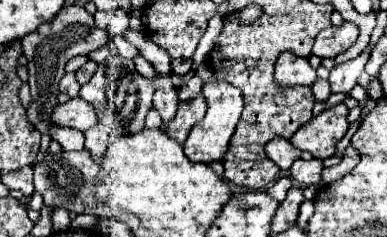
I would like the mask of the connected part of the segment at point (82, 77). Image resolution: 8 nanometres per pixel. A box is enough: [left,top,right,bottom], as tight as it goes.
[74,61,96,85]

